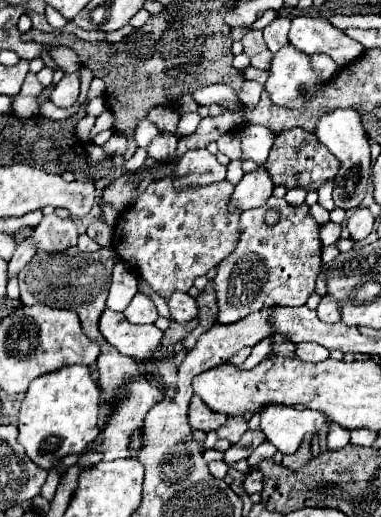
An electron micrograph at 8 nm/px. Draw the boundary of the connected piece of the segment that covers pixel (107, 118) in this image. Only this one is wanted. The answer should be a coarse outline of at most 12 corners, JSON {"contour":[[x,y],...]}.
{"contour":[[105,109],[93,129],[89,143],[93,143],[93,137],[105,129],[113,129],[113,113]]}

